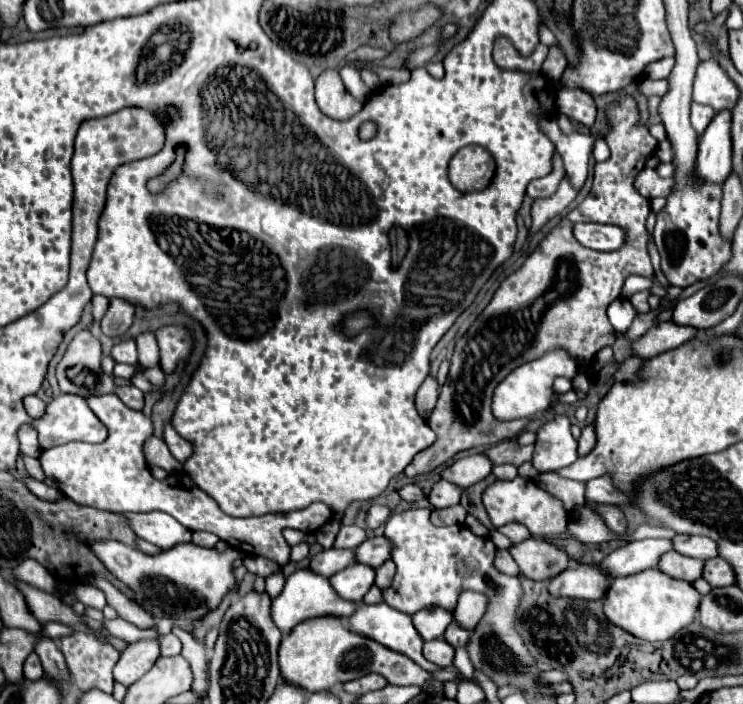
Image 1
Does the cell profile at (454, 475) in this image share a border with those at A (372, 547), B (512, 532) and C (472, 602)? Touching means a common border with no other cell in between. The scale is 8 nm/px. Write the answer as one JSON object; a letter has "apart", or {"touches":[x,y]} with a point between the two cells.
{"A":"apart","B":"apart","C":"apart"}

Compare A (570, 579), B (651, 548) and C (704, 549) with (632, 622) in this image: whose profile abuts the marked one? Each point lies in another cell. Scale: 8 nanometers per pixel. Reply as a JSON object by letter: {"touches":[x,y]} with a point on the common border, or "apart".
{"A":{"touches":[608,589]},"B":{"touches":[634,573]},"C":"apart"}

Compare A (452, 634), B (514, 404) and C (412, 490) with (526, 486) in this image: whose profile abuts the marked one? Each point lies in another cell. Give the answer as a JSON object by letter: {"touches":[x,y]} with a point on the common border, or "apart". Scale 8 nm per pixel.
{"A":"apart","B":"apart","C":"apart"}

